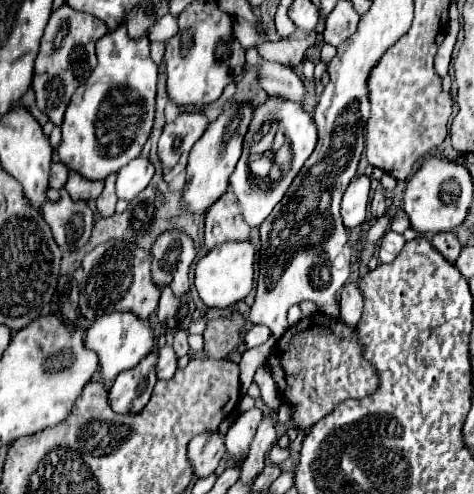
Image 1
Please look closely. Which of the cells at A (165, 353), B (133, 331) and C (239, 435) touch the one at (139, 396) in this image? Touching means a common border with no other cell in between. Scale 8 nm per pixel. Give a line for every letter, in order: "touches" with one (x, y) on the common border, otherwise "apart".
A: touches (156, 364)
B: touches (134, 365)
C: apart

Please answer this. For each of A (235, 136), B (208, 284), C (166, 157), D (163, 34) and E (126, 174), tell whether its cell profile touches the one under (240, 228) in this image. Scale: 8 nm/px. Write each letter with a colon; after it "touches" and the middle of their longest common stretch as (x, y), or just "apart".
A: touches (216, 200)
B: touches (228, 241)
C: apart
D: apart
E: apart

